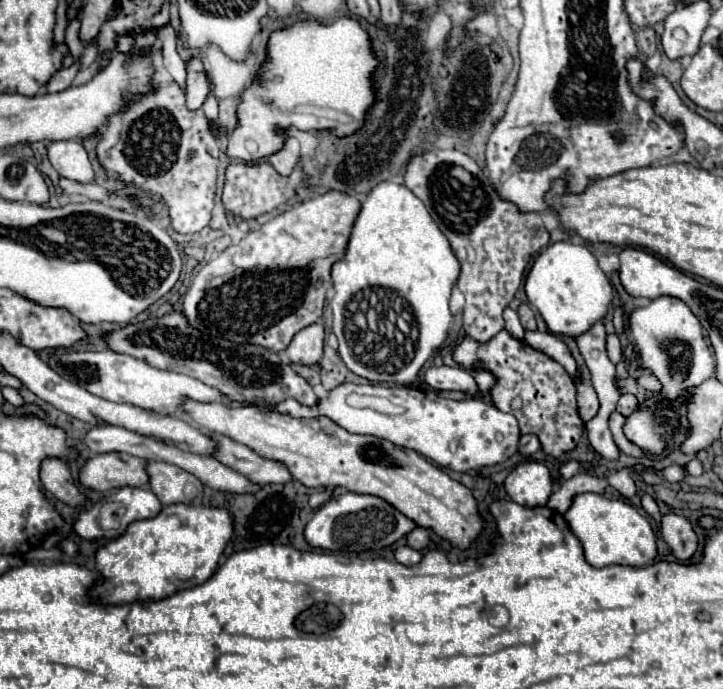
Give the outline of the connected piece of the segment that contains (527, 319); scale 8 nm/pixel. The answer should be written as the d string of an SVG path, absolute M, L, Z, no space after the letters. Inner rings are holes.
M521 303L521 305L519 305L519 309L517 309L517 313L519 313L521 325L523 325L525 329L531 329L531 331L535 331L535 329L537 329L537 325L535 325L535 315L533 315L533 311L531 311L531 307L529 307L529 305Z

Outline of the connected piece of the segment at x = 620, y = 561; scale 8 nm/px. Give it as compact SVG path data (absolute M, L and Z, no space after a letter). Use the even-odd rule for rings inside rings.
M581 493L571 501L569 511L565 513L569 529L579 537L585 559L593 567L607 565L647 565L657 555L657 537L649 521L629 502L619 499L607 499L599 493Z

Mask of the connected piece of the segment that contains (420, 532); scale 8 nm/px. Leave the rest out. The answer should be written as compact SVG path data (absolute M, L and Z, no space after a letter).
M415 527L409 535L407 535L407 545L417 549L417 551L423 551L429 543L429 531L425 527Z

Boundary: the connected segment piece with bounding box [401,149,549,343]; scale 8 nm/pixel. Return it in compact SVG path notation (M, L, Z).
M425 149L411 155L401 177L405 187L425 203L461 263L457 287L465 295L463 329L467 337L487 343L503 329L501 313L515 297L529 261L549 243L541 213L521 211L515 203L501 199L487 171L459 149Z

